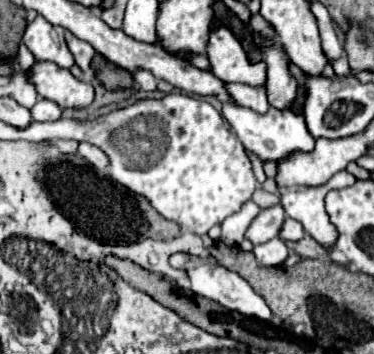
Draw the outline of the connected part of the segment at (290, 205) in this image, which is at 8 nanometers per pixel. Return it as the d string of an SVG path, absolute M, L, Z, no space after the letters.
M343 170L341 174L335 174L327 184L315 186L315 188L297 188L297 190L283 190L281 194L281 204L285 206L285 214L289 218L295 218L303 224L307 234L315 238L317 244L321 244L325 250L335 248L335 242L339 238L337 228L331 224L323 198L329 190L333 188L345 188L353 184L355 178Z

